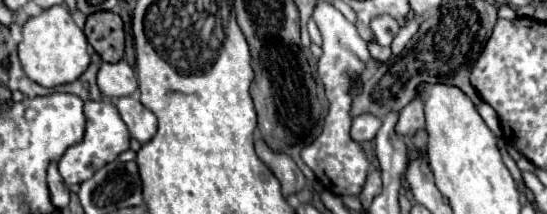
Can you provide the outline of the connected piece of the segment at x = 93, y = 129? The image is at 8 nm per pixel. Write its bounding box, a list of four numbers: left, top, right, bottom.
[59,100,129,184]

